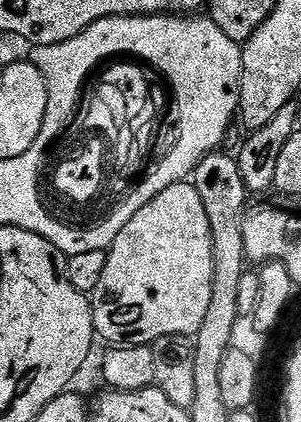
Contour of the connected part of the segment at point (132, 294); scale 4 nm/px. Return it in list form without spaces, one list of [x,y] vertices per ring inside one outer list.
[[[185,180],[166,188],[166,192],[158,192],[142,212],[137,212],[130,224],[118,232],[118,236],[107,249],[108,259],[106,268],[102,271],[102,281],[98,288],[90,296],[92,304],[92,319],[96,325],[96,333],[102,339],[112,342],[108,344],[123,344],[126,346],[147,346],[156,342],[162,336],[174,336],[175,334],[187,334],[195,336],[198,328],[202,328],[202,319],[210,309],[210,288],[214,284],[214,256],[212,255],[212,233],[210,232],[210,220],[206,220],[206,208],[202,204],[202,196],[198,196],[196,187],[191,181]]]

